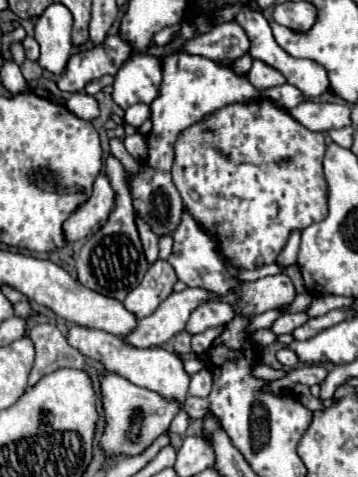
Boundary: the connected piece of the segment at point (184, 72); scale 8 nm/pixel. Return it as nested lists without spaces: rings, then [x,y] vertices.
[[[183,20],[177,36],[169,42],[169,48],[173,50],[167,56],[161,56],[161,72],[163,72],[163,84],[159,86],[159,96],[151,102],[151,122],[153,128],[145,136],[149,154],[141,162],[139,172],[131,174],[129,186],[131,186],[131,200],[135,216],[143,218],[151,230],[157,236],[173,234],[175,228],[181,224],[183,216],[183,204],[181,196],[171,180],[171,166],[173,166],[173,146],[177,136],[201,120],[203,116],[211,114],[213,110],[219,110],[233,102],[253,102],[257,100],[259,92],[251,86],[251,82],[243,76],[237,76],[231,72],[231,68],[207,60],[203,56],[191,56],[181,50],[185,40],[191,40],[199,36],[199,30],[191,20]]]

